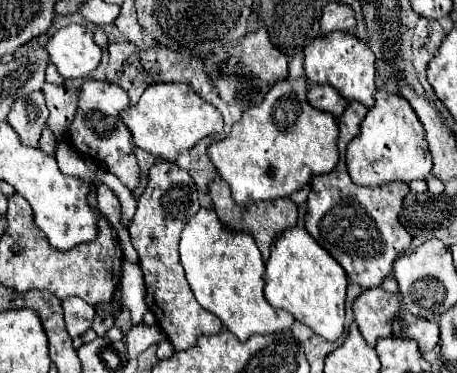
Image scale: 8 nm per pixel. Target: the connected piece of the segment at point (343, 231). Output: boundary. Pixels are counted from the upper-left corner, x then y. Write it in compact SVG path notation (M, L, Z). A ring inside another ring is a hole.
M349 103L349 107L345 109L345 113L337 119L339 123L339 153L341 153L341 161L339 165L327 173L327 175L319 175L311 181L311 193L307 199L307 215L305 215L305 229L311 233L311 237L331 253L331 257L345 269L347 277L355 283L359 283L363 289L371 289L381 285L381 281L391 273L395 259L409 249L411 245L411 235L405 231L405 227L399 221L399 213L403 207L403 197L409 193L409 185L407 183L385 183L385 185L375 185L375 187L363 187L351 181L351 177L347 175L347 165L345 165L345 149L347 143L351 139L355 139L355 135L359 135L359 127L361 121L365 119L369 107L363 107L363 103Z

